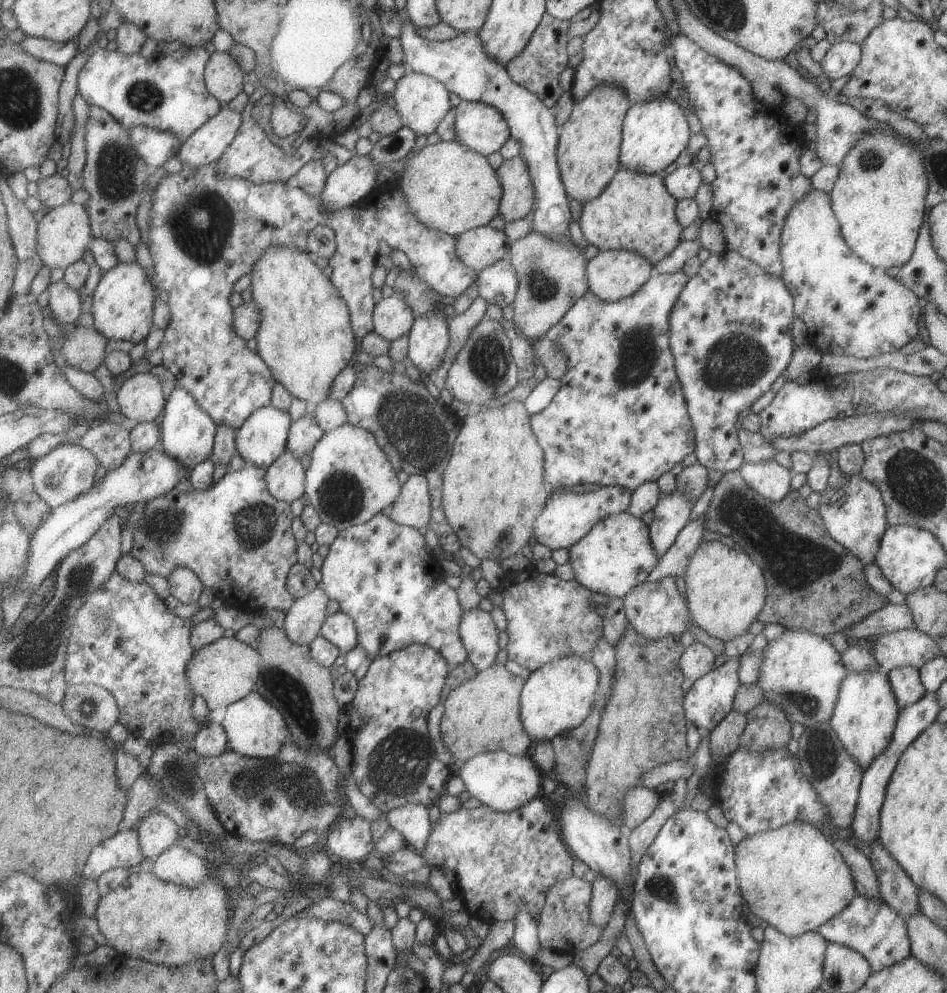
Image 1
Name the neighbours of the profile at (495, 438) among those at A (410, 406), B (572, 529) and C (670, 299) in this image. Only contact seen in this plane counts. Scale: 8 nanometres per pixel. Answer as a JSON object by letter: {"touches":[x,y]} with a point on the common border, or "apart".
{"A":{"touches":[442,489]},"B":{"touches":[536,516]},"C":{"touches":[542,452]}}

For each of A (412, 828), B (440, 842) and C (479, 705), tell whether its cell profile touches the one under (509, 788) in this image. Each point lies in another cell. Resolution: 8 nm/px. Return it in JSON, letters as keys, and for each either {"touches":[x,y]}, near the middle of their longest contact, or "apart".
{"A":"apart","B":{"touches":[512,809]},"C":{"touches":[494,750]}}

